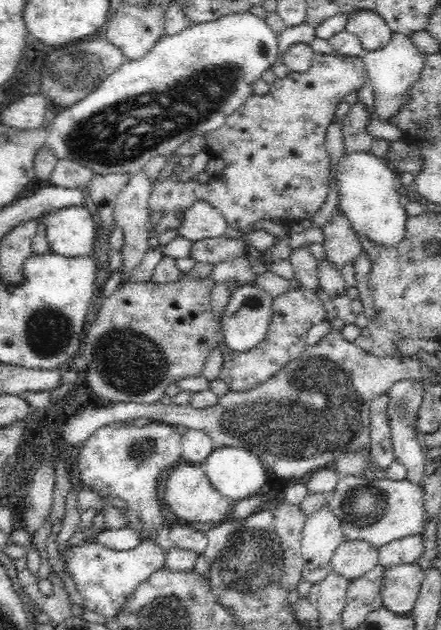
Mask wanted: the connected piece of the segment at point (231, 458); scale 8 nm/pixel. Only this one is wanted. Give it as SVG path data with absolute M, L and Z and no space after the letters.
M220 447L201 463L212 486L233 502L255 496L267 483L267 470L262 461L240 447Z

